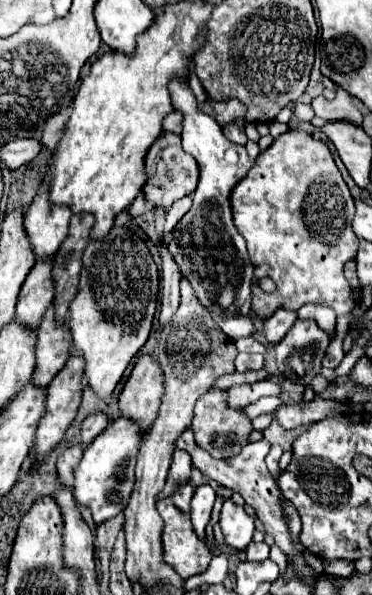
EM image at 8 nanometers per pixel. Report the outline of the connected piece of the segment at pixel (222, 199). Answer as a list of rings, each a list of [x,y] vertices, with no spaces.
[[[172,81],[170,95],[174,107],[184,113],[182,147],[196,159],[200,179],[196,191],[192,193],[194,203],[190,211],[178,221],[178,225],[170,233],[168,249],[178,263],[182,277],[192,283],[200,303],[204,307],[212,305],[212,319],[220,325],[220,329],[234,341],[240,337],[252,337],[254,323],[250,299],[254,267],[248,259],[246,241],[232,223],[230,209],[230,193],[246,177],[252,167],[252,161],[248,159],[248,153],[242,145],[236,145],[224,137],[222,127],[210,115],[198,111],[198,103],[188,83]]]

